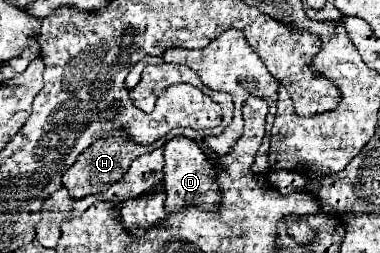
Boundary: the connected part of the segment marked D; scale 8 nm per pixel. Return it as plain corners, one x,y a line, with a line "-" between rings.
173,137
171,141
165,143
165,189
167,189
167,199
165,199
165,209
169,213
181,211
183,207
187,207
189,203
195,203
199,207
203,207
205,211
217,211
221,205
221,191
217,187
215,181
215,169
211,165
211,161
207,159
205,153
201,153
201,149
197,147
197,143
193,139
187,137

